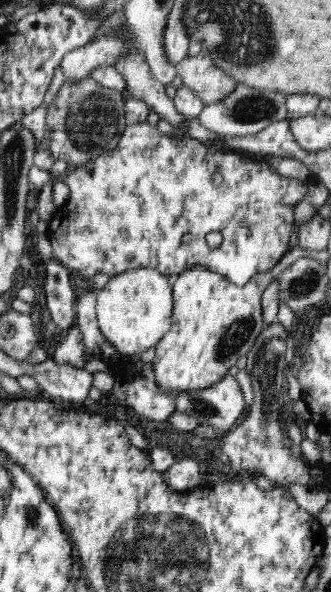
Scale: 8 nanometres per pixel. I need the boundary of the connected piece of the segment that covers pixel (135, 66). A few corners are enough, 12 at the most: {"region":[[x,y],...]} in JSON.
{"region":[[141,53],[114,63],[126,78],[127,98],[147,103],[176,126],[186,118],[156,81]]}

